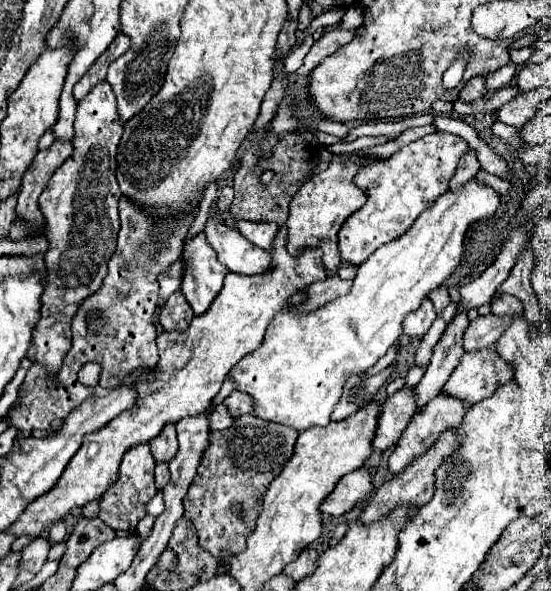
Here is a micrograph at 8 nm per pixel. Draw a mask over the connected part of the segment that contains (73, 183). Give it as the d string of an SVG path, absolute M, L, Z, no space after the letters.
M98 83L80 103L78 103L78 113L74 121L74 153L62 167L54 173L54 179L50 179L48 187L40 195L40 211L46 219L46 237L50 241L50 249L46 251L46 267L48 267L48 283L42 293L42 317L38 325L34 327L34 337L32 337L32 347L28 351L28 357L32 361L40 361L46 365L50 375L58 371L62 365L62 359L66 351L70 349L72 343L72 333L70 333L70 323L72 317L78 309L78 303L92 295L94 291L100 289L102 279L106 275L106 265L108 259L116 251L116 235L120 229L118 221L118 181L116 181L116 149L118 141L124 131L124 123L120 115L116 113L116 99L110 83Z

